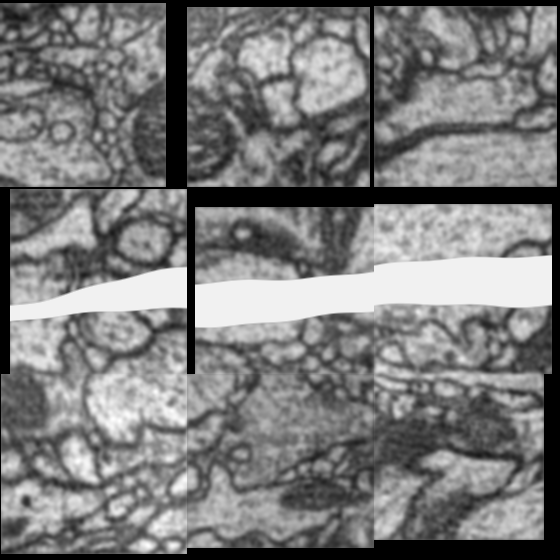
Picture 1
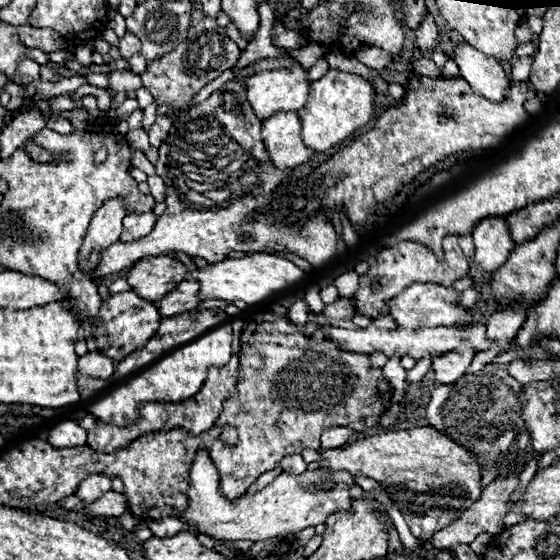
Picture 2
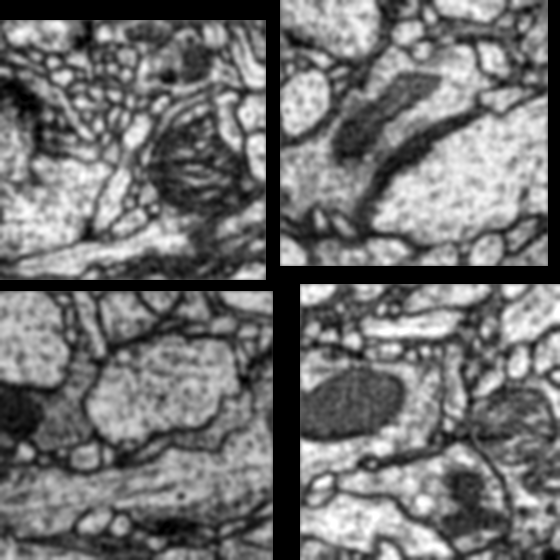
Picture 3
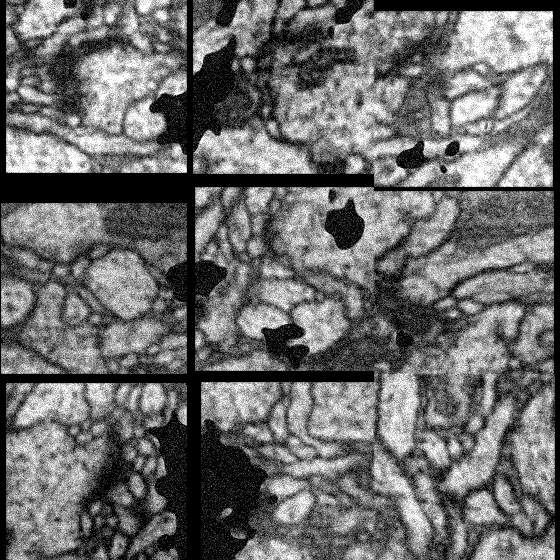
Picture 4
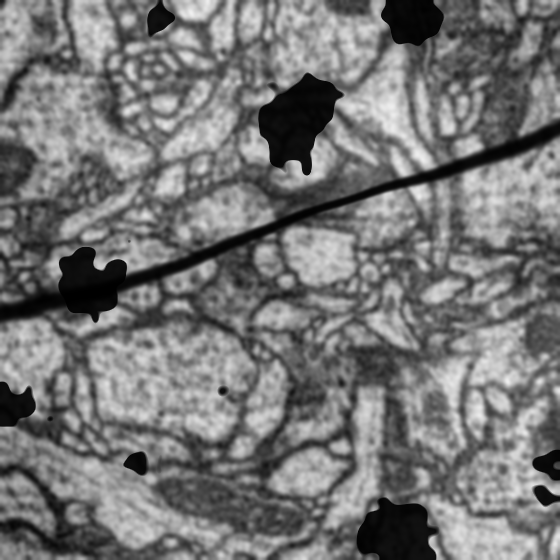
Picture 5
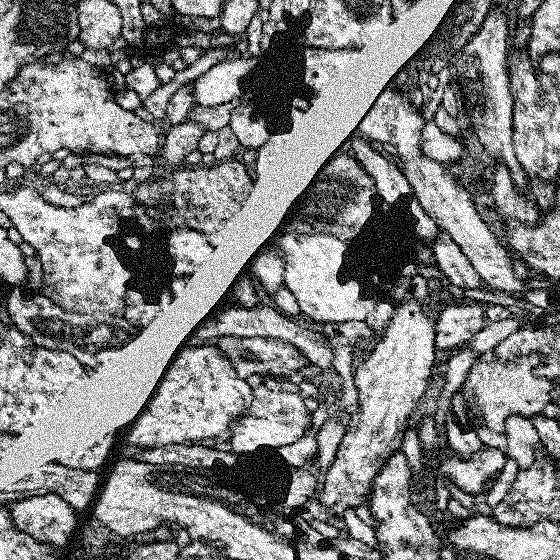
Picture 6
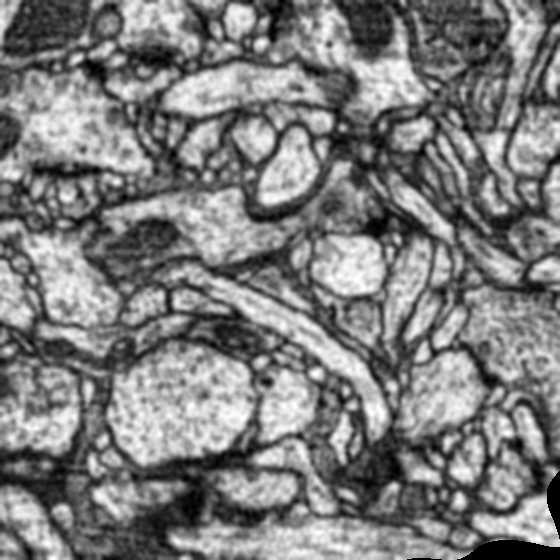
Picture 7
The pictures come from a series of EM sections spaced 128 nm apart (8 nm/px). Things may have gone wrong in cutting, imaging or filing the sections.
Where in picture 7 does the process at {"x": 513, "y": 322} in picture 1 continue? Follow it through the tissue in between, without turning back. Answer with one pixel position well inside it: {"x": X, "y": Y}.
{"x": 425, "y": 313}

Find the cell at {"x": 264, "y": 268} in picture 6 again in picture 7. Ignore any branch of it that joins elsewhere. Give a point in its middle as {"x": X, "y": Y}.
{"x": 301, "y": 255}

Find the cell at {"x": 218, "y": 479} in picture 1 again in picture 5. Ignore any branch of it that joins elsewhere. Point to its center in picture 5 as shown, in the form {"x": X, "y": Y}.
{"x": 491, "y": 545}

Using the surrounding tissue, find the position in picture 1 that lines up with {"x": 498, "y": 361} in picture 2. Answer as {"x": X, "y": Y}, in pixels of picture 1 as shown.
{"x": 496, "y": 390}

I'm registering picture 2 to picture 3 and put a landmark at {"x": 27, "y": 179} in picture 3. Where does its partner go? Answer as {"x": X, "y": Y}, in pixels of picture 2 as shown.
{"x": 43, "y": 161}

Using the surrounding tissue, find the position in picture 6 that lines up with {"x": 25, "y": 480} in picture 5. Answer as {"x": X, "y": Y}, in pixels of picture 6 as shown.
{"x": 56, "y": 501}

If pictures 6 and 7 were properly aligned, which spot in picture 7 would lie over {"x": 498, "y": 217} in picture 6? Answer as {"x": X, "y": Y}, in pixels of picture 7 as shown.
{"x": 478, "y": 193}

